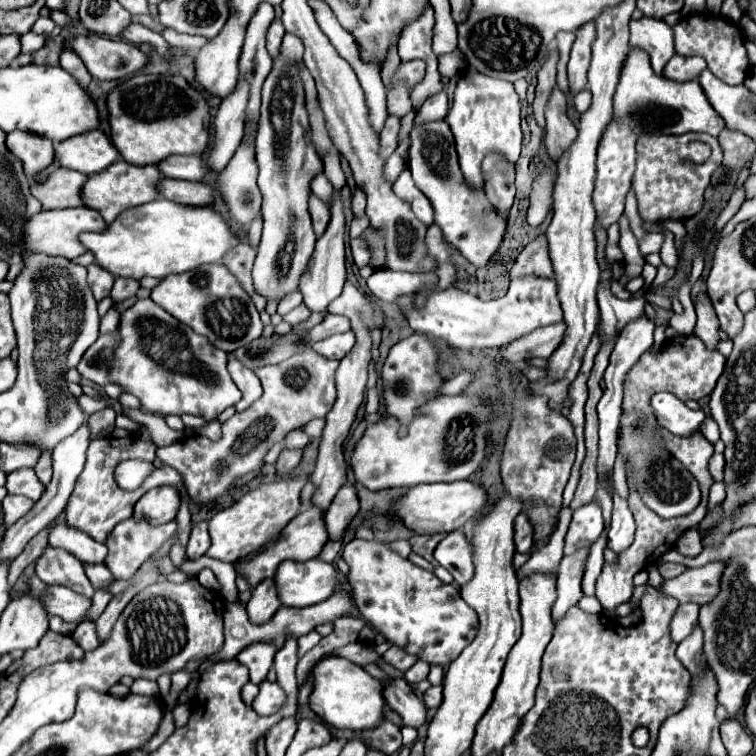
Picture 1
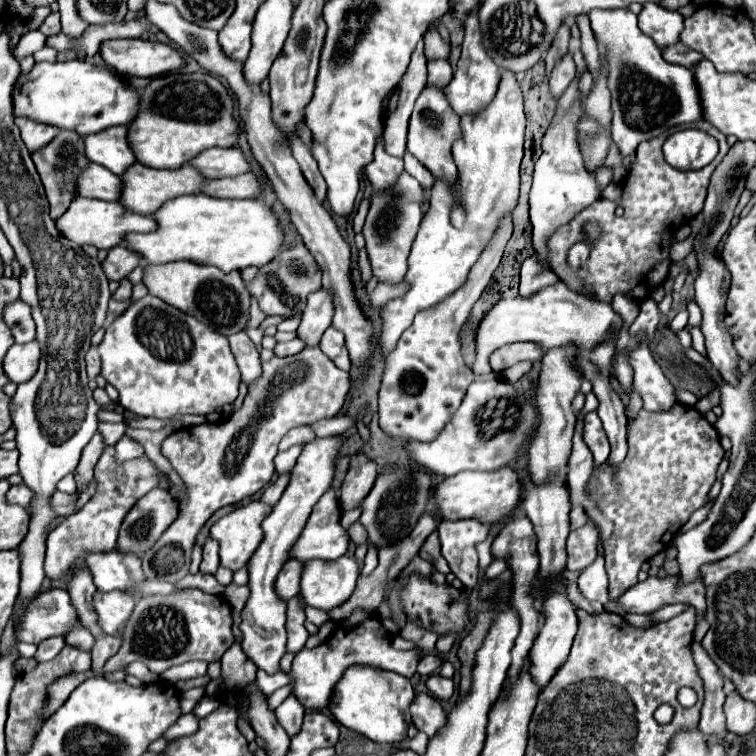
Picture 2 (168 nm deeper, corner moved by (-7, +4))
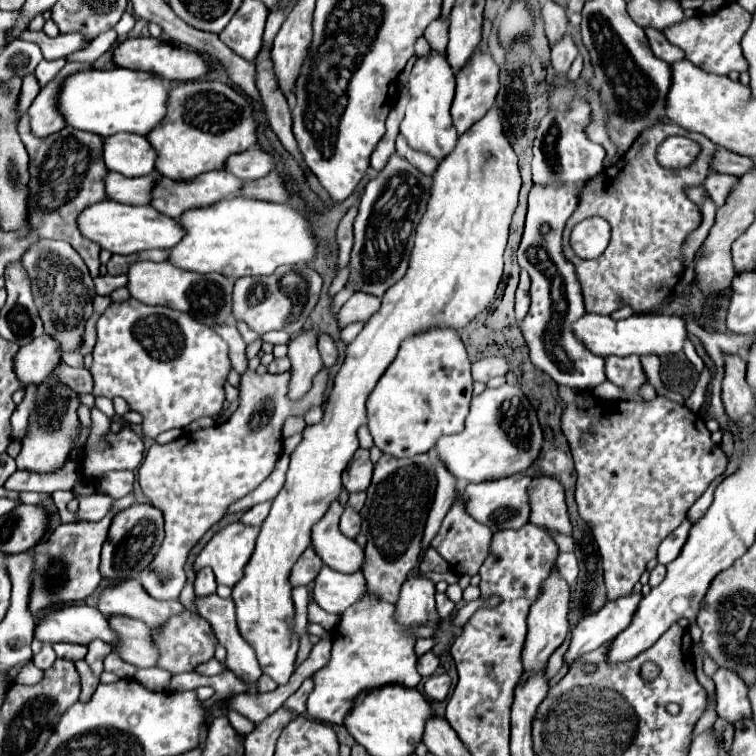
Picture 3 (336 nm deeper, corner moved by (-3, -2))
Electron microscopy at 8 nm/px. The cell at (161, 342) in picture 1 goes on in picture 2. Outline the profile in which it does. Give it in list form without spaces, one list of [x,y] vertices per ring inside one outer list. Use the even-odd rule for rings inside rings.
[[[152,294],[132,302],[130,308],[106,328],[98,352],[102,358],[100,374],[120,392],[120,404],[138,416],[172,418],[176,414],[210,414],[220,412],[222,406],[232,404],[238,396],[240,370],[230,352],[228,338]]]

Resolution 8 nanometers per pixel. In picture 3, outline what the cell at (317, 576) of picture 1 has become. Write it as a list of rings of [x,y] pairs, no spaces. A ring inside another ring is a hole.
[[[324,566],[314,580],[312,598],[320,608],[332,614],[342,614],[348,606],[362,600],[366,592],[364,574],[358,570],[354,574],[344,574]]]

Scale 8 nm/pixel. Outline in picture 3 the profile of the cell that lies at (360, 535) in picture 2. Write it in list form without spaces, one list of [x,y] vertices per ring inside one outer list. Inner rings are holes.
[[[344,506],[342,518],[340,518],[340,530],[348,538],[356,538],[356,534],[360,532],[360,516],[356,510],[352,510],[352,506]]]

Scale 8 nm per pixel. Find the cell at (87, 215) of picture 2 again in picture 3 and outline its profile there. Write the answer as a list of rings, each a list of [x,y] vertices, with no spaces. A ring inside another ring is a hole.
[[[104,200],[104,202],[88,206],[78,216],[78,226],[86,238],[98,242],[100,248],[110,250],[112,254],[134,254],[134,252],[142,252],[150,248],[170,250],[186,234],[178,220],[160,214],[152,206],[130,206],[130,204],[120,204],[114,200]]]

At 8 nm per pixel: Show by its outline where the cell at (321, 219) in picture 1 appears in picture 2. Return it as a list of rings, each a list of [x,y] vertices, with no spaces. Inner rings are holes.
[[[292,138],[292,154],[294,154],[296,162],[300,164],[300,170],[302,170],[304,178],[308,180],[314,194],[318,196],[318,202],[324,204],[326,202],[326,182],[324,182],[324,178],[318,170],[318,164],[316,164],[312,152],[298,138]]]

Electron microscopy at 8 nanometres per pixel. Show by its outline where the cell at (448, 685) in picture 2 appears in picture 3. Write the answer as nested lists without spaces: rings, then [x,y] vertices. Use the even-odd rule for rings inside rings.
[[[446,672],[442,674],[432,674],[426,682],[424,682],[424,692],[428,694],[428,698],[432,700],[444,700],[446,694],[450,690],[450,676]]]

